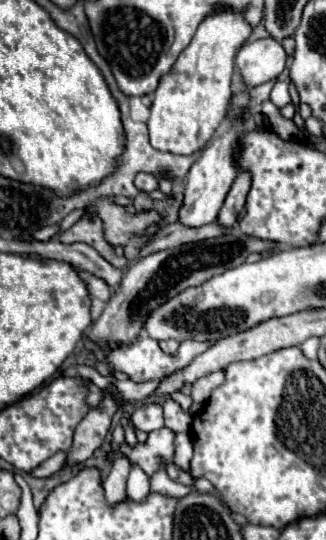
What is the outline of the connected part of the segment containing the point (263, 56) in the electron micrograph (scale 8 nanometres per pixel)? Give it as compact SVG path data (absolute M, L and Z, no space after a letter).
M272 36L246 42L236 54L236 64L242 82L248 86L258 86L268 80L276 80L278 74L286 68L286 62L288 62L286 50Z

